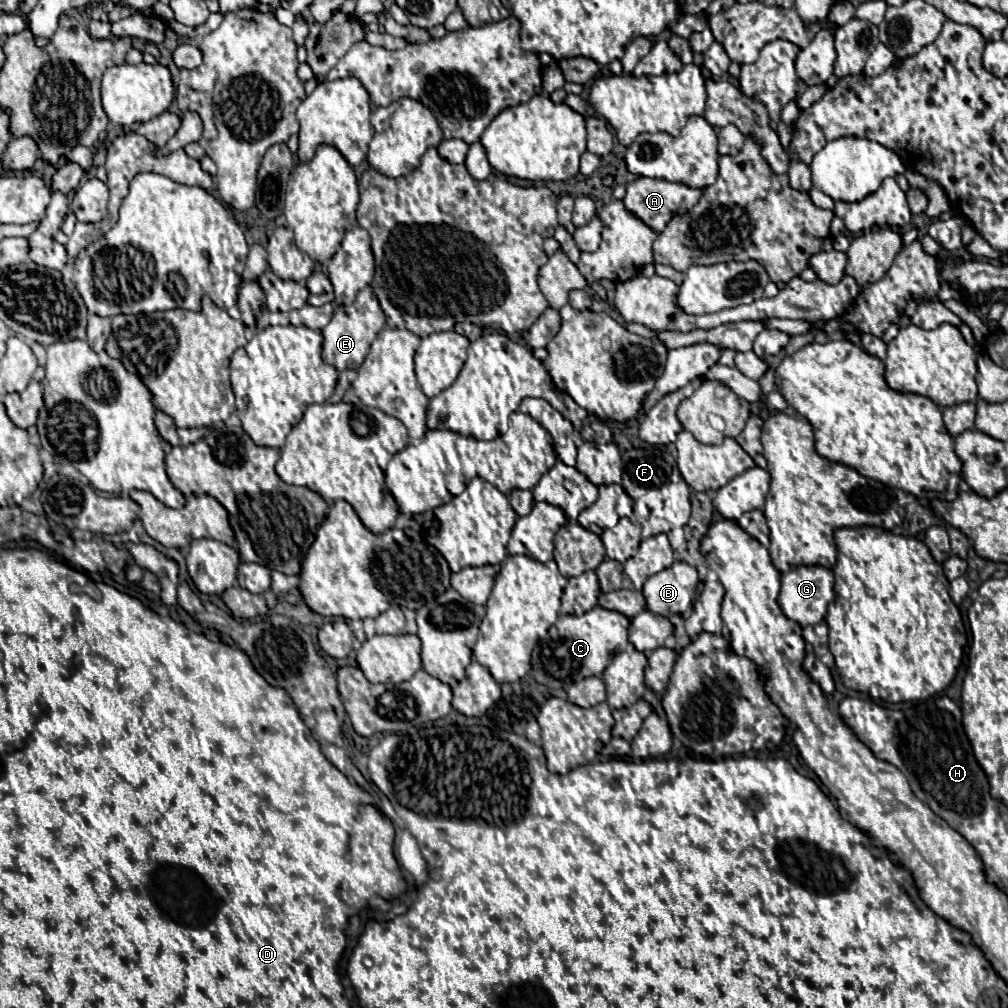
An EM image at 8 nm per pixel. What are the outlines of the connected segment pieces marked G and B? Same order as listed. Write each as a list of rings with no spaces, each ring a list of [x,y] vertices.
[[[798,566],[786,574],[782,574],[782,588],[778,594],[778,602],[782,612],[796,620],[800,626],[816,626],[824,620],[828,604],[834,600],[834,576],[832,570],[824,566]]]
[[[674,562],[670,568],[650,576],[644,584],[644,598],[650,612],[670,618],[692,608],[698,586],[698,572],[686,562]]]

